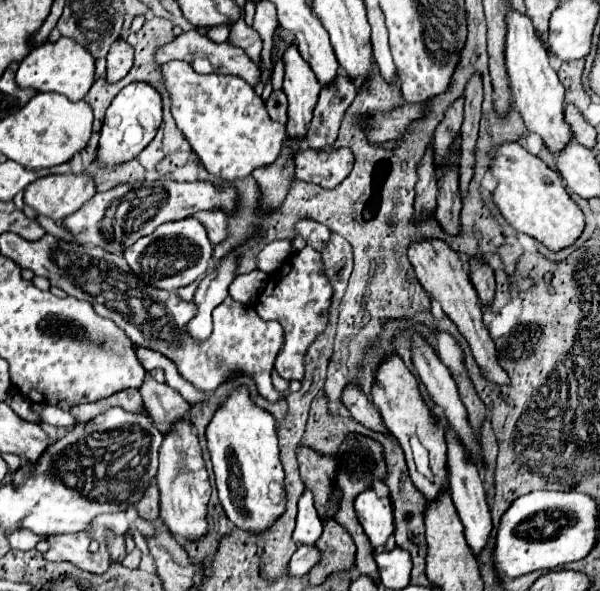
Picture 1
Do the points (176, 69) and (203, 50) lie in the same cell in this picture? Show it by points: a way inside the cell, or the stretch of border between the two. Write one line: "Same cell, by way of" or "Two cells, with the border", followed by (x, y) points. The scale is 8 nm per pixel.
Two cells, with the border (161, 65), (172, 60), (183, 60), (191, 64), (197, 74), (203, 74), (204, 76), (210, 74), (237, 75), (237, 77), (242, 77), (248, 82)

